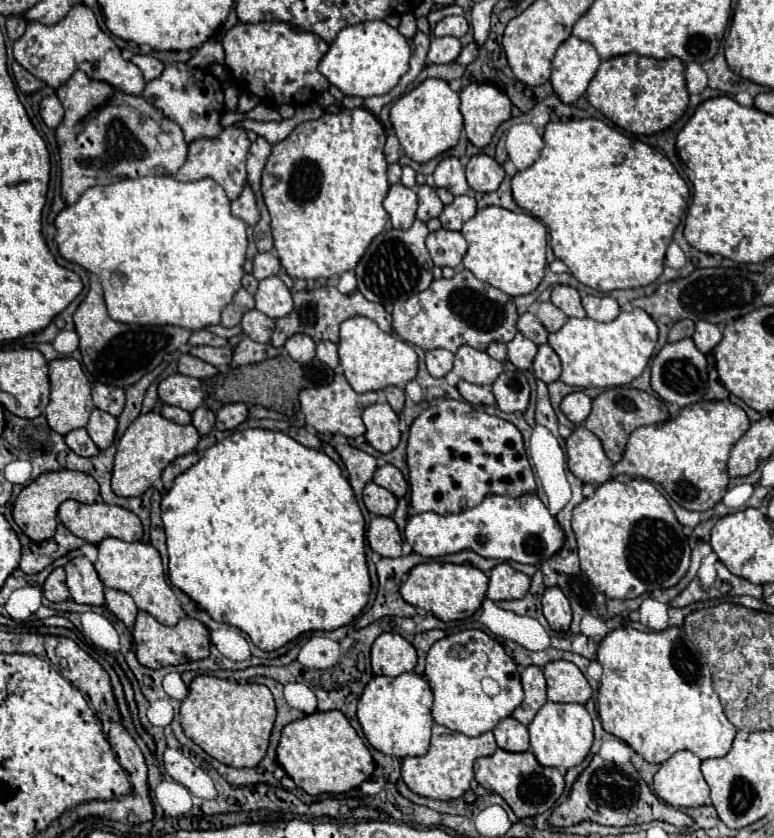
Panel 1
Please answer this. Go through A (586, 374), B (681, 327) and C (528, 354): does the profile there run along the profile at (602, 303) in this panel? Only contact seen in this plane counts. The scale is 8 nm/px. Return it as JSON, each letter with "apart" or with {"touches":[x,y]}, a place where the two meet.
{"A":{"touches":[602,321]},"B":"apart","C":"apart"}

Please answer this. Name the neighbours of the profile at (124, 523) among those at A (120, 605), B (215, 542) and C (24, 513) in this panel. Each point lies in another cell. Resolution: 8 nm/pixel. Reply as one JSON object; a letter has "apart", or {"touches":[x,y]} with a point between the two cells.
{"A":"apart","B":"apart","C":{"touches":[74,500]}}

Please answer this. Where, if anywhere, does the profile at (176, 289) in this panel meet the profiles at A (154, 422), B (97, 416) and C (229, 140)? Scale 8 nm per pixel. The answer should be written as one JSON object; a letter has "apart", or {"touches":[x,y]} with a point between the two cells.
{"A":"apart","B":"apart","C":{"touches":[210,178]}}

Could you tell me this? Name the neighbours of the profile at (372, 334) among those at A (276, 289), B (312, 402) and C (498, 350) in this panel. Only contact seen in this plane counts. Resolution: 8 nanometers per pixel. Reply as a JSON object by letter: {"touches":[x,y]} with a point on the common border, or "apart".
{"A":"apart","B":{"touches":[352,386]},"C":"apart"}

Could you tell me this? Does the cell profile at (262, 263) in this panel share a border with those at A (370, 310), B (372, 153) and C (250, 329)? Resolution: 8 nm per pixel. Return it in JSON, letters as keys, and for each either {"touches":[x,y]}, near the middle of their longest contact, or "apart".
{"A":"apart","B":{"touches":[278,259]},"C":"apart"}

